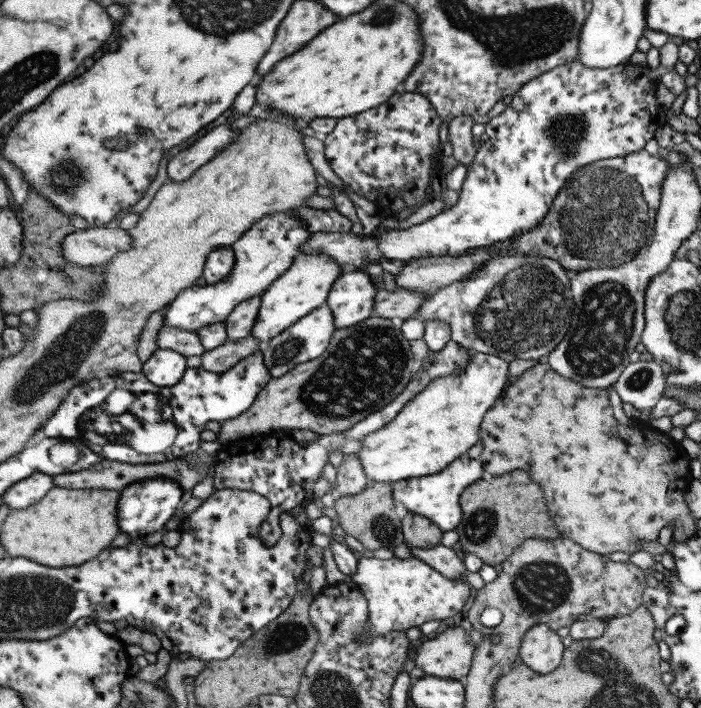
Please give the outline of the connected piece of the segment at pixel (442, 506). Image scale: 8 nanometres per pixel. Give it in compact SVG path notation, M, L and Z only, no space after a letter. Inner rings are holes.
M468 453L455 458L450 465L424 477L408 478L392 485L393 498L396 503L404 505L410 513L419 514L432 521L439 530L444 532L455 531L462 518L460 498L464 489L474 482L483 479L482 463L478 459L470 458Z

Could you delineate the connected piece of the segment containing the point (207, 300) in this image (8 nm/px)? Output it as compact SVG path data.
M292 209L261 218L231 245L235 252L232 272L216 284L204 286L194 284L181 290L167 306L163 324L194 332L206 325L225 321L237 304L250 297L262 296L264 291L290 268L294 257L301 253L299 250L301 244L307 241L310 235L313 235L313 232L307 229L307 222L295 216Z

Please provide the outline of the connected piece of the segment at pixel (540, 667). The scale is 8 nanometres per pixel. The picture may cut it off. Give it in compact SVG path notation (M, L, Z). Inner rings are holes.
M547 624L531 626L521 642L520 661L536 673L552 672L560 664L565 649L560 639Z

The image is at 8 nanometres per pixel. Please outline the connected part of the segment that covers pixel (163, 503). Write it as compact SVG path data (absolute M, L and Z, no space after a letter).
M150 478L138 480L121 491L118 507L116 507L119 533L130 536L133 541L142 542L146 535L160 532L165 529L166 522L172 520L181 504L183 495L182 486L168 478Z

